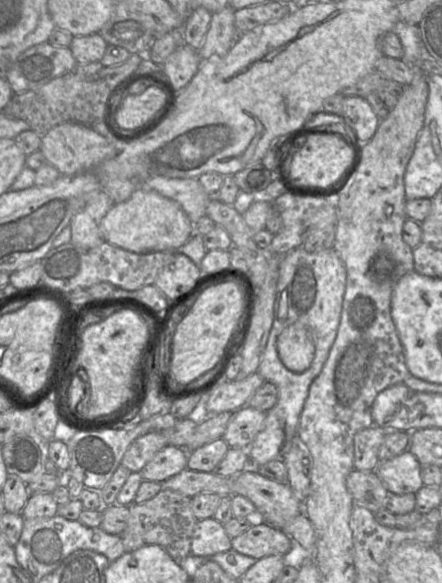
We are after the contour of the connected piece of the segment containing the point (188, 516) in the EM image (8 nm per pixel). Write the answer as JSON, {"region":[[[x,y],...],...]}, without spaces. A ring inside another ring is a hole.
{"region":[[[161,489],[144,503],[129,505],[129,511],[127,526],[119,534],[125,553],[145,545],[159,545],[177,564],[191,554],[193,531],[198,521],[192,511],[191,497],[170,489]]]}

